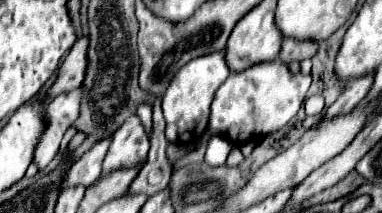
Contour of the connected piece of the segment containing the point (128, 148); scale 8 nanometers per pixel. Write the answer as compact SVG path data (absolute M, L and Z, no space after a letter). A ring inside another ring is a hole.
M128 121L114 133L114 141L104 159L102 173L116 171L120 167L132 167L144 161L146 153L148 153L148 137L144 133L144 127Z

